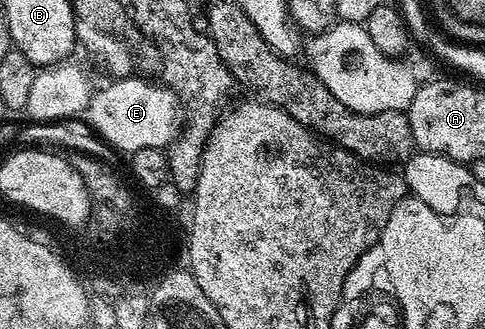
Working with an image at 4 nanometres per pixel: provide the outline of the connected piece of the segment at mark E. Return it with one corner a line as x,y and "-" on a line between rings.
117,77
90,96
83,118
114,152
132,153
152,147
168,148
183,130
183,104
172,87
145,77

